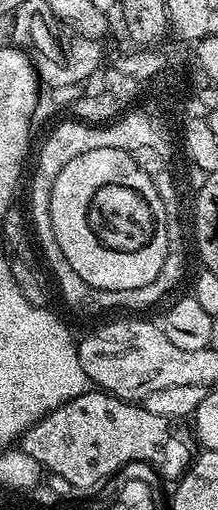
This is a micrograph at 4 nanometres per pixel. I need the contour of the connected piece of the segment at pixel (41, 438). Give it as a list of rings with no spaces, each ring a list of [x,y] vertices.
[[[89,388],[81,396],[49,412],[40,422],[33,424],[23,433],[17,446],[39,462],[44,471],[61,476],[76,491],[87,490],[90,486],[102,487],[106,478],[114,479],[119,469],[130,462],[147,462],[164,479],[178,480],[187,473],[197,454],[196,440],[186,425],[183,427],[183,424],[176,424],[170,418],[156,416],[142,404],[126,402],[124,398],[114,398],[98,388]]]

